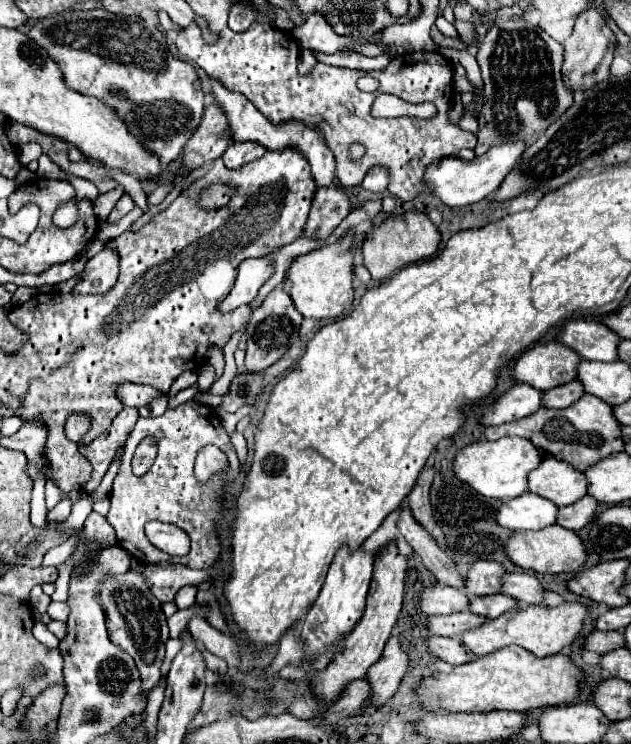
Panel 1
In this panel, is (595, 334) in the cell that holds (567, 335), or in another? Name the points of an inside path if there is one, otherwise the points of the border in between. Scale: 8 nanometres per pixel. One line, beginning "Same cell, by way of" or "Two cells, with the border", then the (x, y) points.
Same cell, by way of (578, 328)

